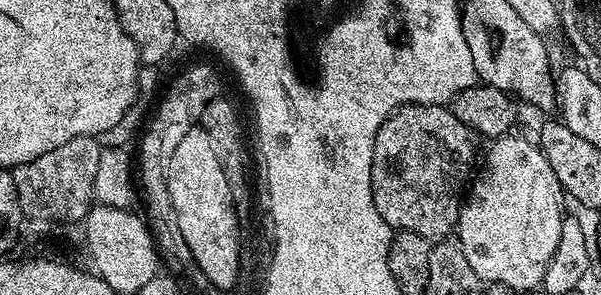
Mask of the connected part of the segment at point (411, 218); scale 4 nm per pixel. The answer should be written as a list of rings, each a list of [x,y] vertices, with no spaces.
[[[400,105],[378,127],[372,152],[372,198],[378,215],[394,231],[422,235],[430,243],[453,236],[459,223],[462,198],[473,176],[476,141],[470,127],[459,122],[451,108],[444,105]]]

